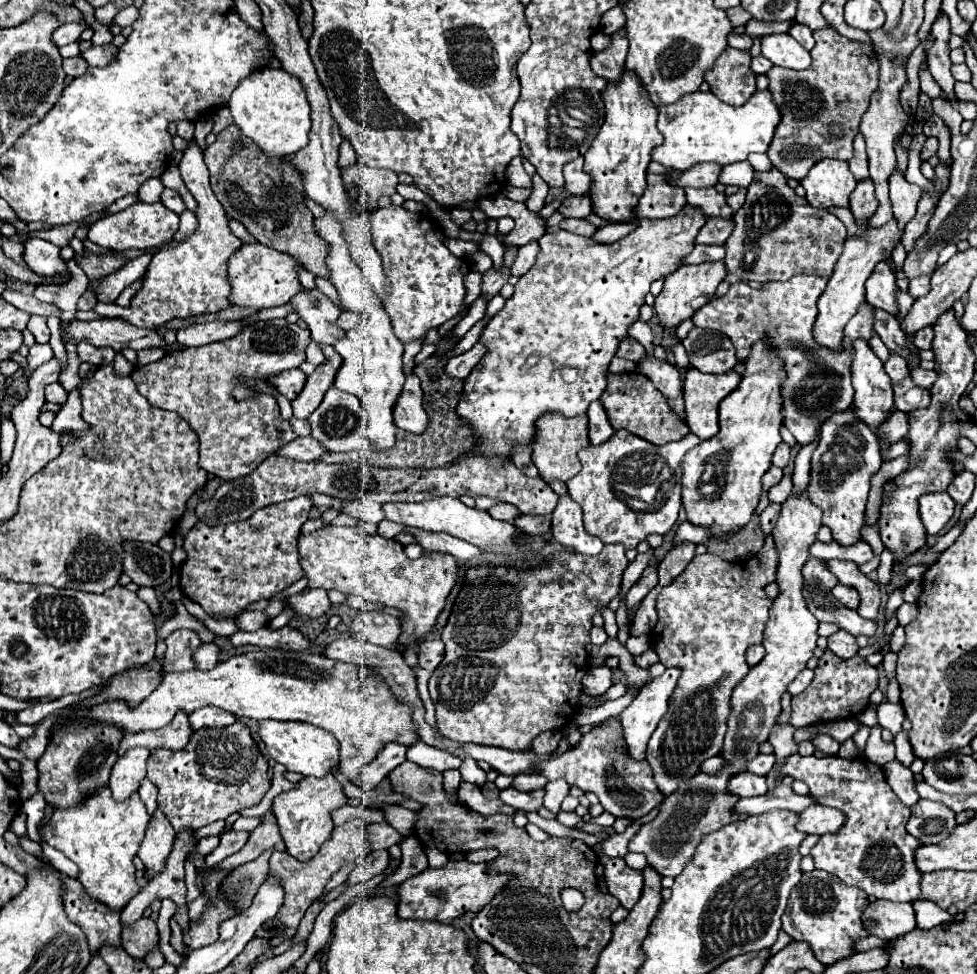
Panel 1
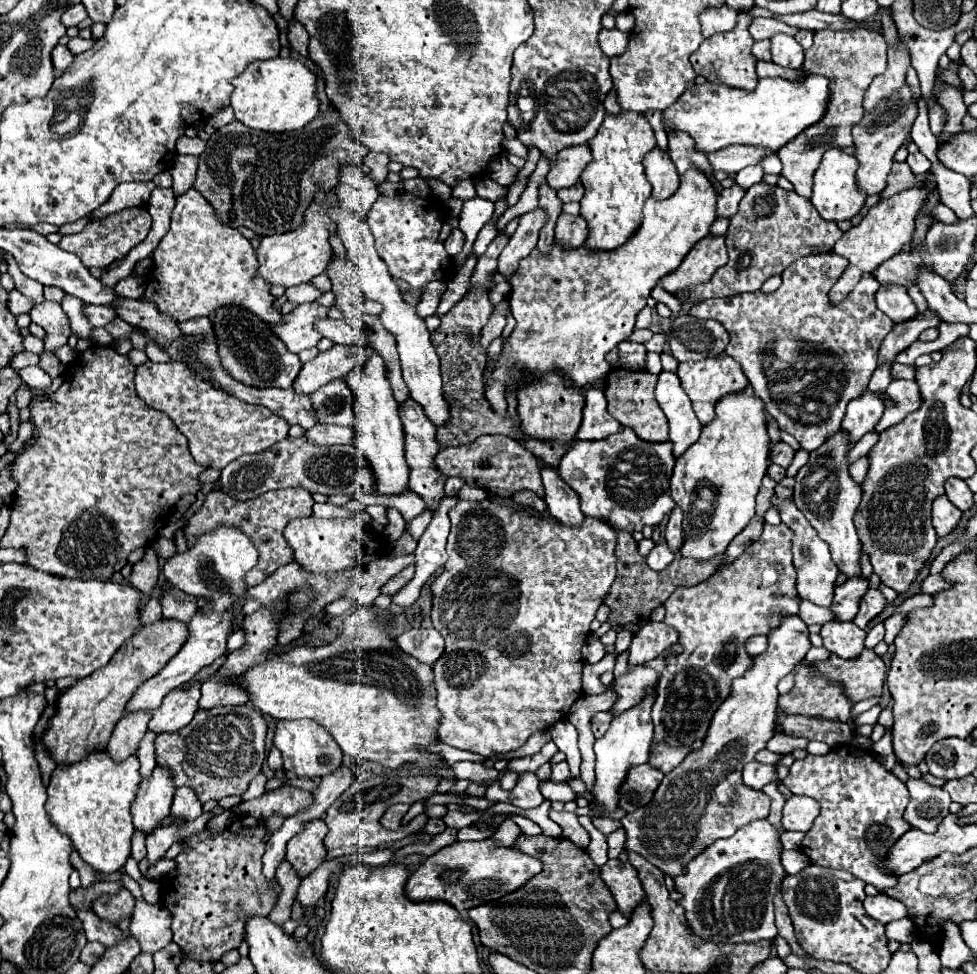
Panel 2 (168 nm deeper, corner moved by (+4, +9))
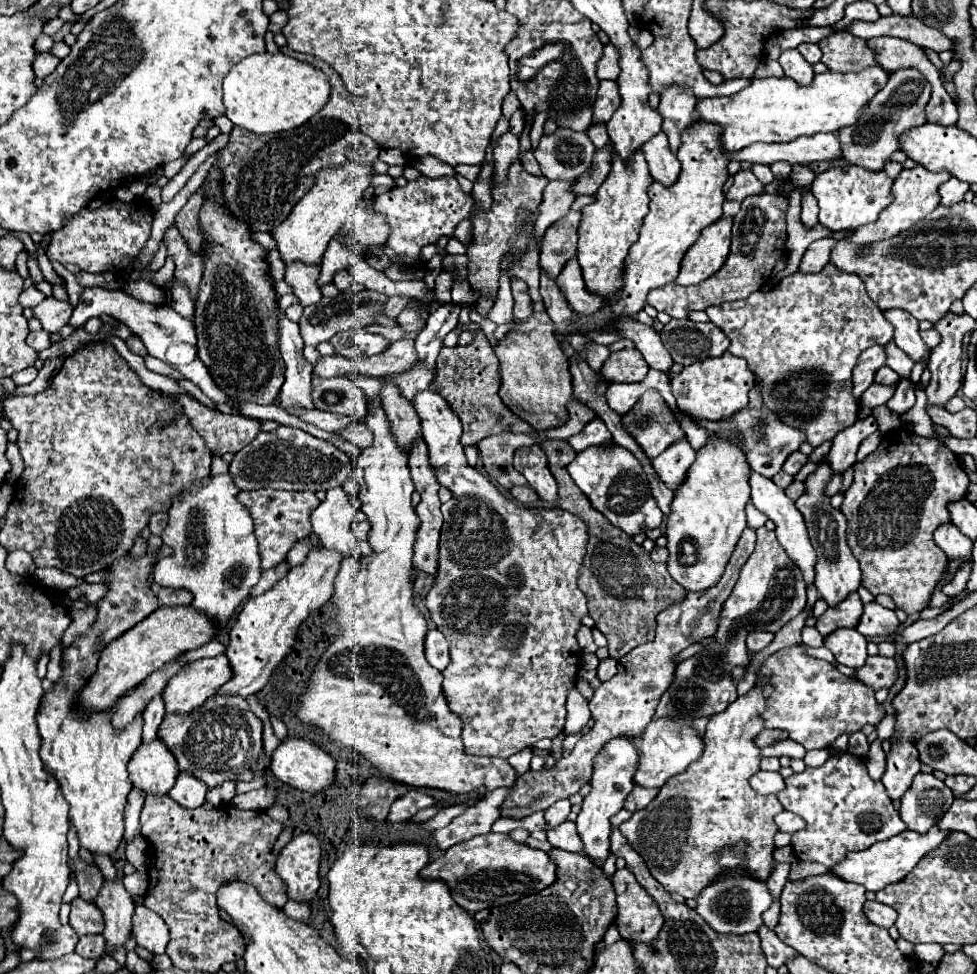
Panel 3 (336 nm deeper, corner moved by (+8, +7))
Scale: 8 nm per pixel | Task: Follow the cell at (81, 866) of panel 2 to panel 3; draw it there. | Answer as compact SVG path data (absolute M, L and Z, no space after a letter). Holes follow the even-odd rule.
M75 898L71 902L71 914L69 914L69 926L79 934L97 934L103 930L103 912L83 898Z

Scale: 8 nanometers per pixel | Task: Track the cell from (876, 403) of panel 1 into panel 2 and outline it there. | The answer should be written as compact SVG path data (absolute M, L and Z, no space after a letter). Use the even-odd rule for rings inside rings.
M863 392L863 396L857 396L847 404L847 412L843 418L841 428L849 432L851 442L857 442L863 434L871 432L875 424L881 420L885 410L885 400L879 392Z

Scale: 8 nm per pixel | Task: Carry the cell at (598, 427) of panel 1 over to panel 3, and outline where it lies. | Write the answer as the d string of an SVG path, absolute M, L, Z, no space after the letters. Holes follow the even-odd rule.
M595 418L579 434L571 436L569 438L569 444L577 452L581 452L581 450L591 448L591 446L609 446L609 444L613 444L613 436L607 430L607 426L603 424L603 420L601 418Z

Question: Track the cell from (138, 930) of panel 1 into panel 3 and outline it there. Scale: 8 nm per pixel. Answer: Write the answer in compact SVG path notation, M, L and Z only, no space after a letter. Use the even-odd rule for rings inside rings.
M81 858L69 860L69 868L75 874L77 886L79 886L79 896L83 896L83 900L93 902L97 892L103 886L103 874L95 864L87 864Z

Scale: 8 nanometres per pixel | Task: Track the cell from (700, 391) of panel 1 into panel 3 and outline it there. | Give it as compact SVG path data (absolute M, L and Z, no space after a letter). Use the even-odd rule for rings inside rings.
M725 352L719 358L709 358L709 360L685 366L681 374L671 378L671 392L677 400L677 406L691 412L693 418L725 420L749 404L747 394L753 388L753 384L755 384L755 376L749 370L747 360Z

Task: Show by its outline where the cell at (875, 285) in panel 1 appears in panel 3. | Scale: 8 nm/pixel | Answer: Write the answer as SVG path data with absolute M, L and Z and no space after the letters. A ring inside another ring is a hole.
M887 310L883 312L885 318L895 326L895 338L893 342L905 352L909 354L909 358L913 362L927 362L929 360L929 354L931 354L931 348L921 340L919 336L919 322L907 314L905 310Z

